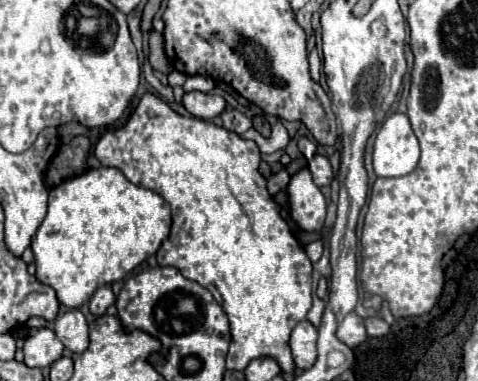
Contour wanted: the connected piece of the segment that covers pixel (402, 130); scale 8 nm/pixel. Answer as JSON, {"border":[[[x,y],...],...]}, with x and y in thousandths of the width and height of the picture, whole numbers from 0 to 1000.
{"border":[[[822,297],[797,328],[785,386],[780,438],[793,465],[839,465],[860,454],[877,428],[877,370],[851,302]]]}

